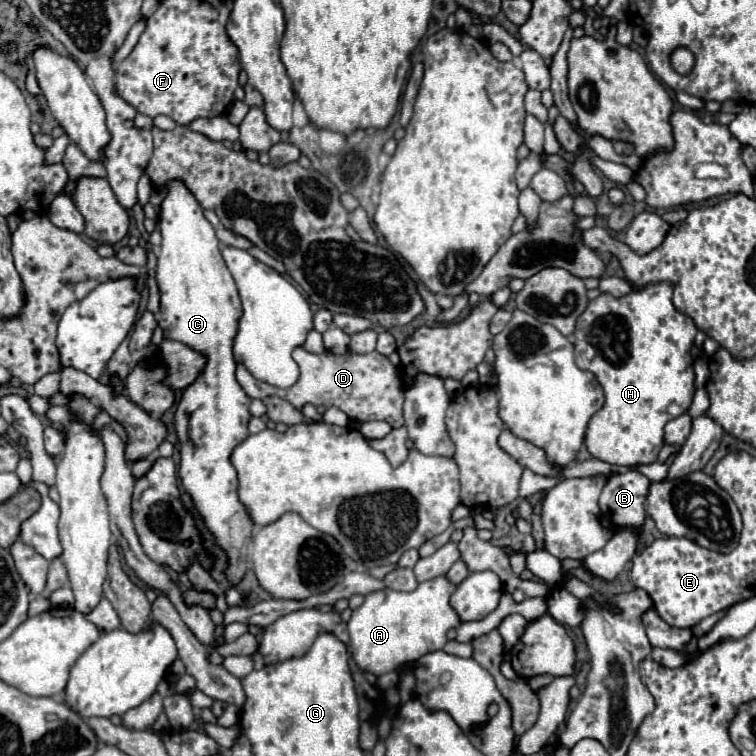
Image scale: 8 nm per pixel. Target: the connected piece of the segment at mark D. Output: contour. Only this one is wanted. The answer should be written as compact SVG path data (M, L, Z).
M295 348L293 358L299 364L301 376L289 390L279 390L275 386L259 382L241 364L237 366L237 380L243 386L243 390L247 392L247 396L251 396L251 398L279 396L283 400L289 400L295 408L301 408L307 402L311 402L315 406L337 406L349 418L359 420L359 422L385 420L393 428L403 426L403 382L397 374L397 368L383 354L379 354L379 352L369 352L369 354L345 352L343 356L337 356L331 352L311 354L305 348Z

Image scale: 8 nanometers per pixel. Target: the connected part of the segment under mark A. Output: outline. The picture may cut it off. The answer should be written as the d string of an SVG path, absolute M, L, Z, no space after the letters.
M437 576L435 580L421 582L413 592L383 588L367 594L365 602L353 610L347 622L349 652L359 670L381 676L405 662L415 662L427 652L441 650L447 644L447 632L461 624L457 612L449 604L453 592L455 584L447 580L447 576Z

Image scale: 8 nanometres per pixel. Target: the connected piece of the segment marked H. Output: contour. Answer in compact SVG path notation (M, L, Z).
M659 282L643 288L641 292L631 292L623 298L611 294L599 294L591 300L579 316L573 332L575 342L575 362L581 370L595 374L605 392L605 404L595 412L587 424L585 446L587 450L609 464L633 466L633 464L651 464L657 460L659 450L663 448L663 428L675 416L681 416L691 406L695 394L695 374L691 346L697 334L695 322L677 312L671 302L673 286L669 282Z

